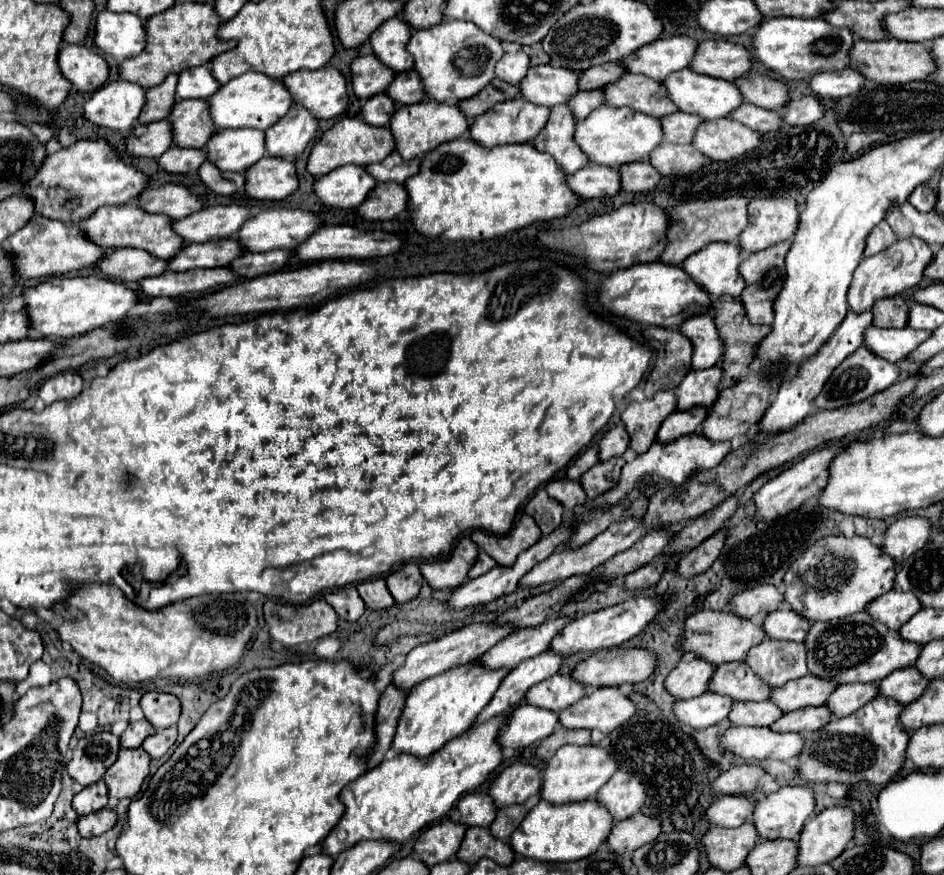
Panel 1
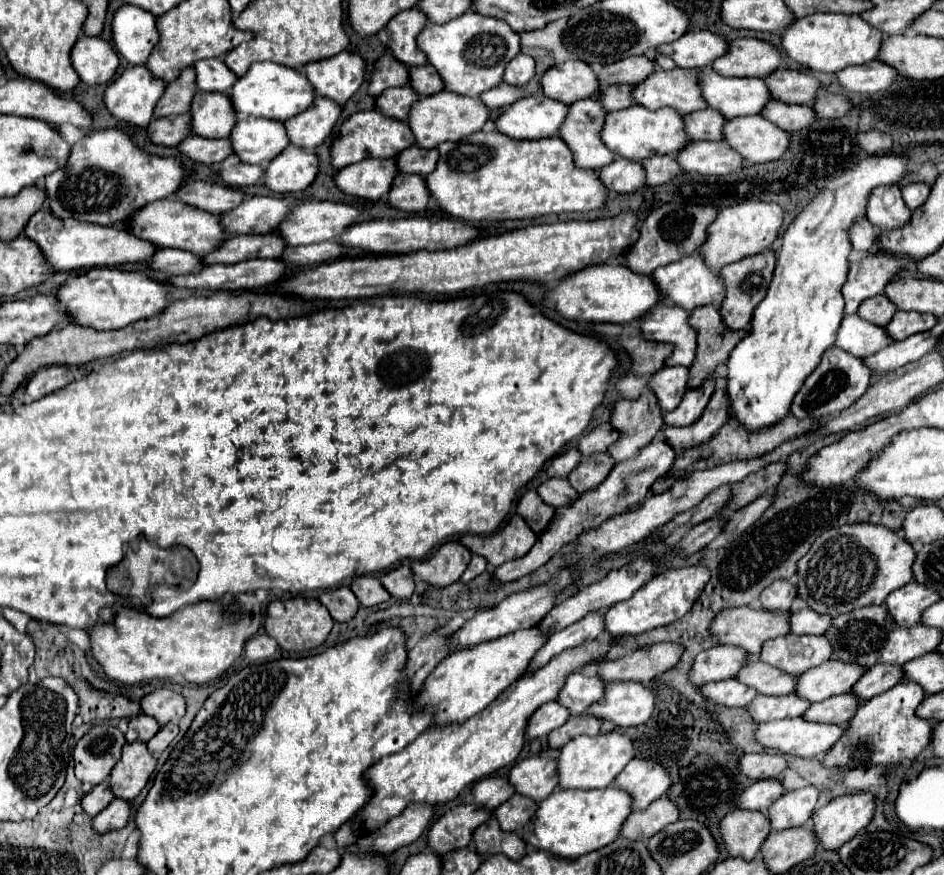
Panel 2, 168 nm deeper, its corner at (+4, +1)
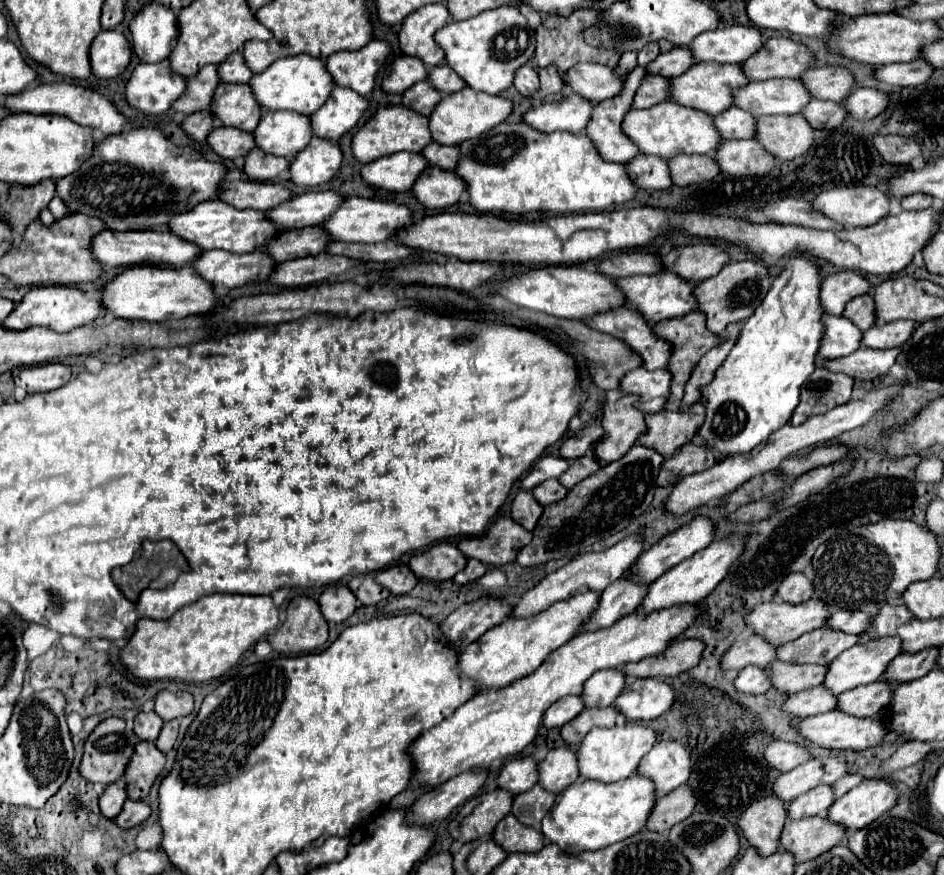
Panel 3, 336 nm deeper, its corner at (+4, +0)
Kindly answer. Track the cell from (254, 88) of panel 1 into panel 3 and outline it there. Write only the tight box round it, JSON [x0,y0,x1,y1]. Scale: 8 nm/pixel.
[249,56,333,116]

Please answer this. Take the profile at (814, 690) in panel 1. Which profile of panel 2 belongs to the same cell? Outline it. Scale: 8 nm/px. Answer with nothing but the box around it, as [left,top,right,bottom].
[797,659,867,703]

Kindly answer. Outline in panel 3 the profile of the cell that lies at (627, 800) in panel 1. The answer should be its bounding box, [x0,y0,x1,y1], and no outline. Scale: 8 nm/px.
[637,742,689,798]

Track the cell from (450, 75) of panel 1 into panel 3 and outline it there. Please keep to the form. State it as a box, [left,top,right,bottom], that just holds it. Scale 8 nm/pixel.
[435,6,535,94]

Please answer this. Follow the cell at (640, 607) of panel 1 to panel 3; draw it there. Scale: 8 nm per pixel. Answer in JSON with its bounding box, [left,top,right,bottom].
[637,536,743,614]

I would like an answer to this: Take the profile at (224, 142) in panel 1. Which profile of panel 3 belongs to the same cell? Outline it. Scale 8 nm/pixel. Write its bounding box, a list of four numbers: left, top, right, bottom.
[253,112,311,160]

